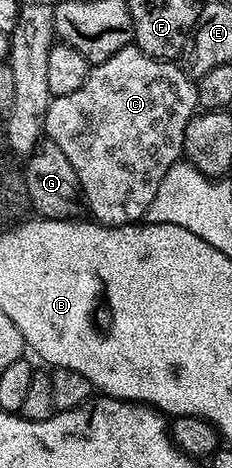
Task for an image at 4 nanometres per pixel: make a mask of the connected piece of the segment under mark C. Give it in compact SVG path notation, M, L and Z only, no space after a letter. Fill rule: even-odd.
M131 46L112 54L112 58L93 65L88 78L84 78L84 86L72 90L72 94L53 97L44 117L44 132L49 140L60 146L60 150L64 150L68 162L72 162L72 170L76 170L76 178L82 187L85 207L90 207L89 215L100 224L111 226L136 224L145 217L148 206L152 206L152 198L156 198L156 190L160 190L160 182L164 179L164 174L168 174L168 170L172 170L172 166L183 159L184 130L198 111L198 85L182 67L172 60L157 60L147 52L141 52L137 46Z

